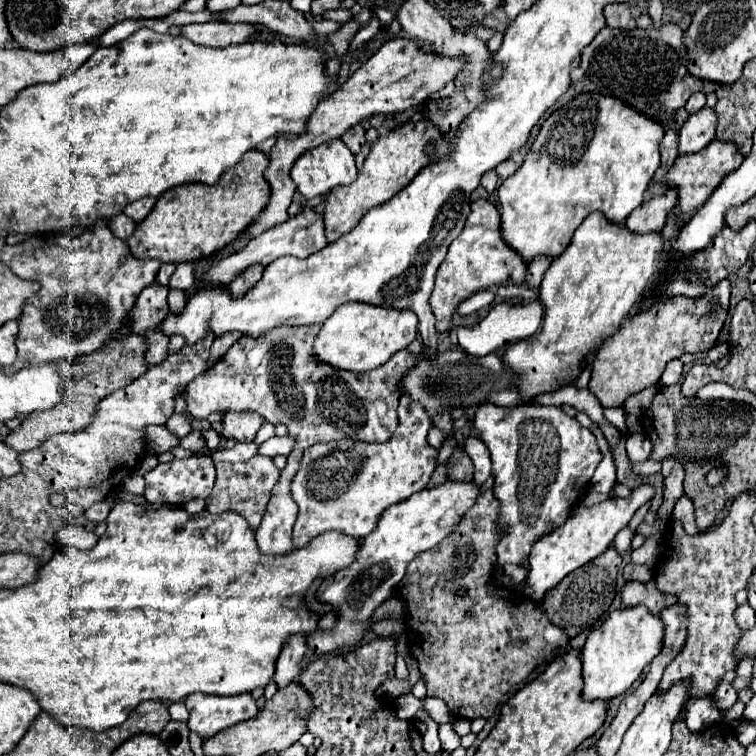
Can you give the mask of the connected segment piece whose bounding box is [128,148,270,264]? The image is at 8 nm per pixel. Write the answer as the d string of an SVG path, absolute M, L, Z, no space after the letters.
M250 150L244 154L244 158L228 168L220 180L212 186L208 184L180 184L170 188L168 192L164 192L154 210L146 216L146 220L142 220L142 224L138 224L136 232L128 238L128 246L132 250L132 254L136 258L156 258L160 262L172 262L172 264L180 264L180 262L194 262L200 260L204 256L210 256L212 252L224 248L226 244L230 244L232 240L236 240L240 234L246 232L246 228L260 216L260 212L266 208L268 204L268 196L270 196L270 184L264 178L264 172L268 168L268 156L260 150Z

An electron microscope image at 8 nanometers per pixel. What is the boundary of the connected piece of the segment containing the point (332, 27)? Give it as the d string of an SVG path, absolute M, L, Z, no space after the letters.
M313 19L311 21L311 25L314 31L320 36L325 36L325 35L335 33L340 29L339 23L332 20Z

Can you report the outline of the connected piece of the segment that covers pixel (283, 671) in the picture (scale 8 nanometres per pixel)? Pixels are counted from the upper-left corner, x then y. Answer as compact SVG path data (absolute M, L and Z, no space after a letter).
M292 636L288 642L288 646L282 648L278 662L276 662L276 674L274 674L274 682L278 684L278 688L284 688L286 684L298 680L300 672L302 672L302 658L308 650L308 642L304 636Z

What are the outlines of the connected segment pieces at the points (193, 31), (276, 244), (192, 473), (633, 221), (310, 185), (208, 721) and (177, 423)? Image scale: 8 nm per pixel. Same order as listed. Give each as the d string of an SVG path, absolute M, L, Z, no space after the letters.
M206 22L206 24L182 26L184 38L198 42L198 44L214 46L214 48L246 42L246 40L254 38L254 34L256 34L256 24L246 24L246 22L238 22L238 24Z
M304 206L298 216L288 218L286 222L274 226L272 230L266 230L264 234L252 238L246 248L242 248L240 252L224 258L224 260L220 260L216 266L212 266L210 272L206 274L206 278L200 280L200 286L206 286L206 284L226 284L228 286L238 272L242 272L246 266L250 266L254 262L260 262L260 264L268 266L270 262L274 262L276 258L286 256L286 254L296 256L296 258L308 258L310 254L322 250L326 244L328 244L328 240L326 240L326 226L324 226L322 214L316 212L310 206Z
M190 456L186 460L172 460L166 464L158 464L154 470L144 474L146 492L144 498L148 502L170 502L170 504L186 504L192 498L206 498L214 486L214 462L210 456Z
M666 184L666 194L654 196L652 200L642 202L626 220L626 226L634 232L658 232L664 228L668 214L678 204L678 190L672 184Z
M330 140L324 142L318 148L312 148L304 152L292 166L292 180L298 186L298 192L304 198L314 198L314 196L324 196L328 194L334 186L350 184L356 178L356 166L354 166L354 154L346 148L342 140Z
M190 694L184 704L190 712L188 728L202 740L258 714L258 708L250 694L238 694L234 698Z
M172 414L168 418L168 422L166 422L166 428L176 438L182 438L182 436L186 436L190 432L190 422L188 422L188 418L184 414Z

